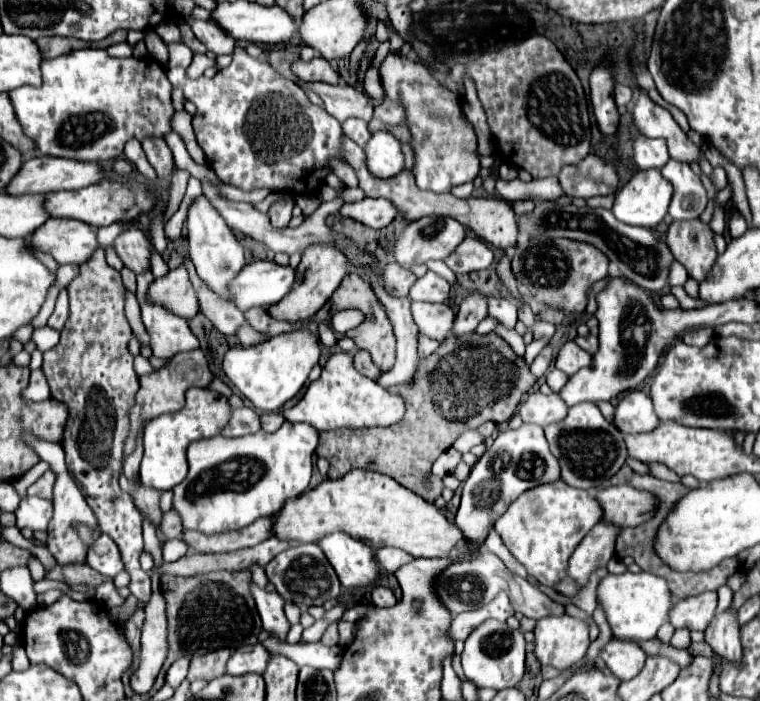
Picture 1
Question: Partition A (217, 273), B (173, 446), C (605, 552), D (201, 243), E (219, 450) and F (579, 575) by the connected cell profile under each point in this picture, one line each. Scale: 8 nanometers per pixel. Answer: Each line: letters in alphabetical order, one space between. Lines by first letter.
A D
B
C F
E

